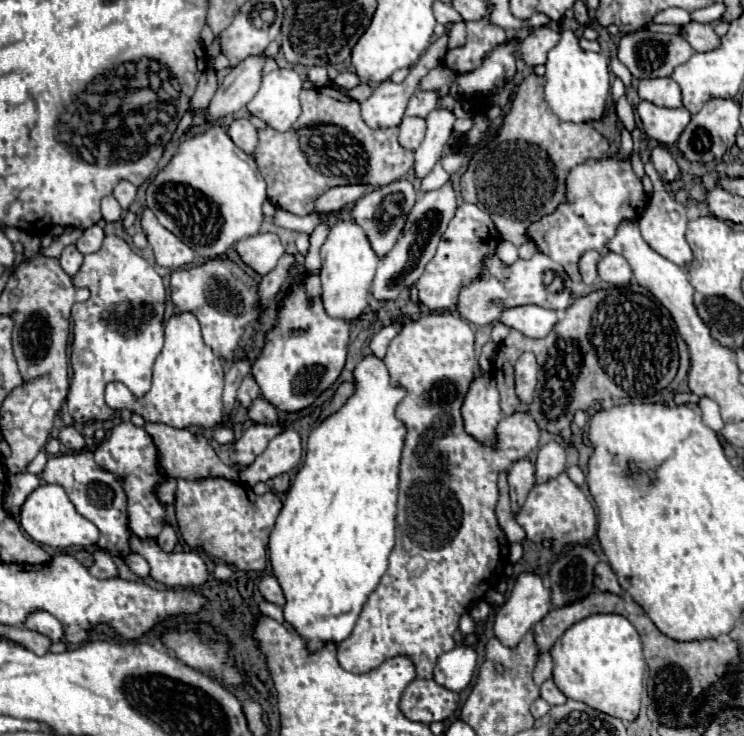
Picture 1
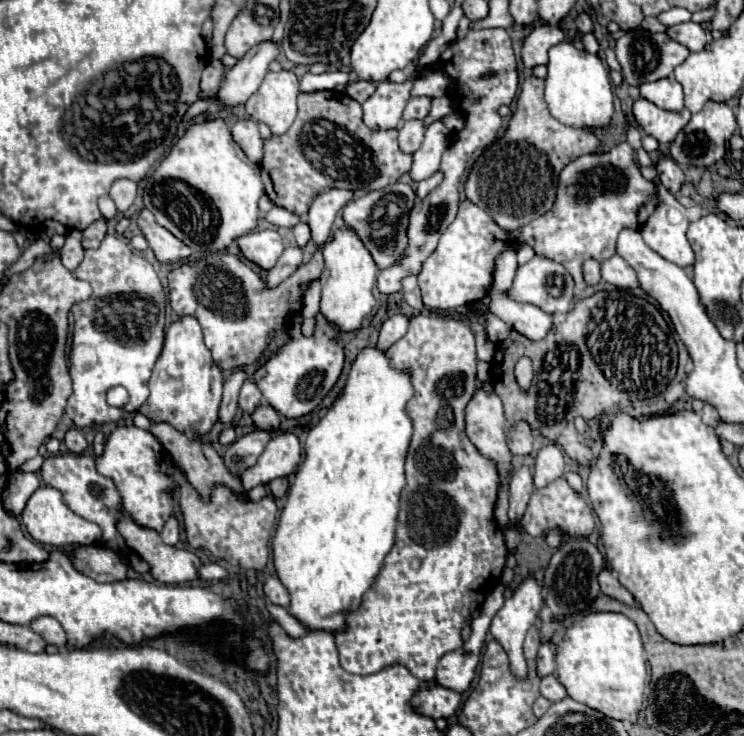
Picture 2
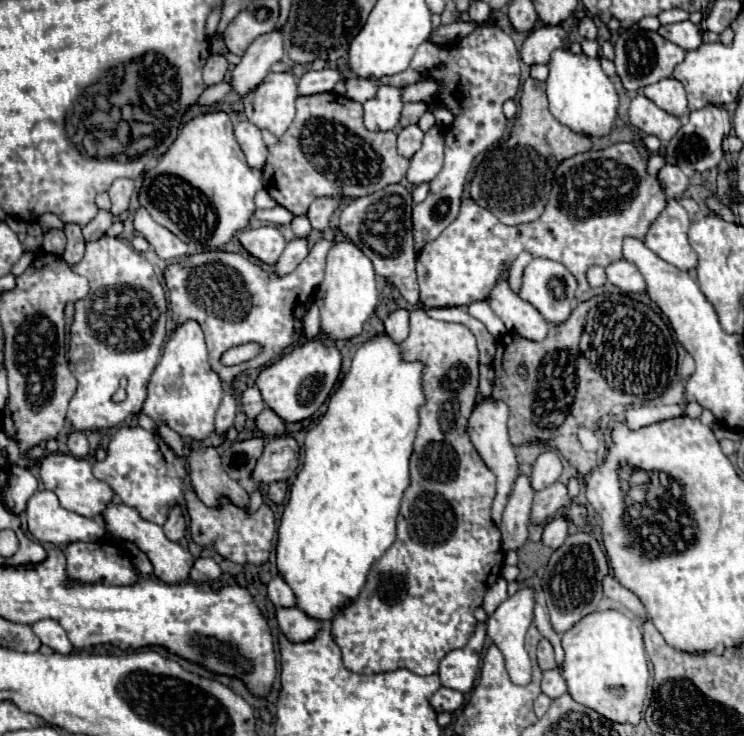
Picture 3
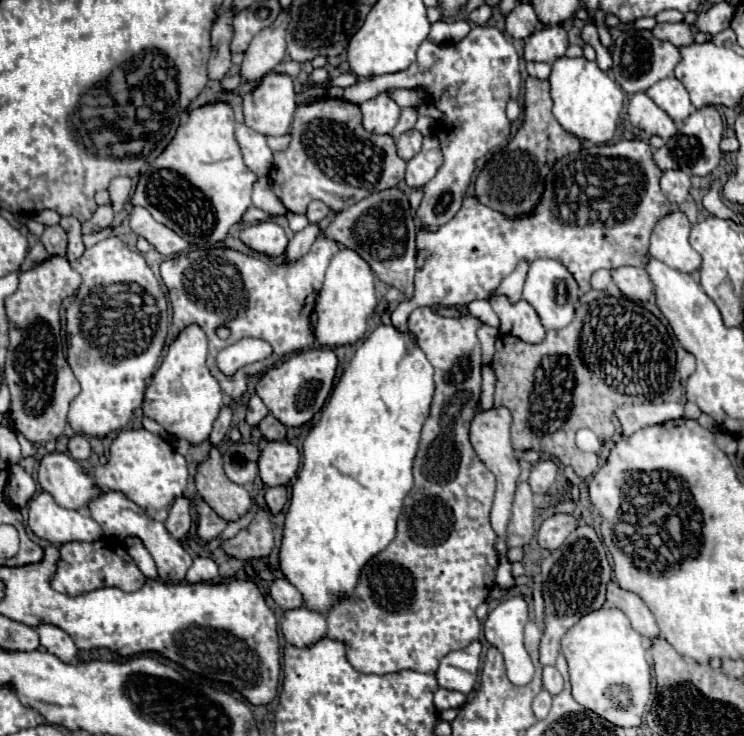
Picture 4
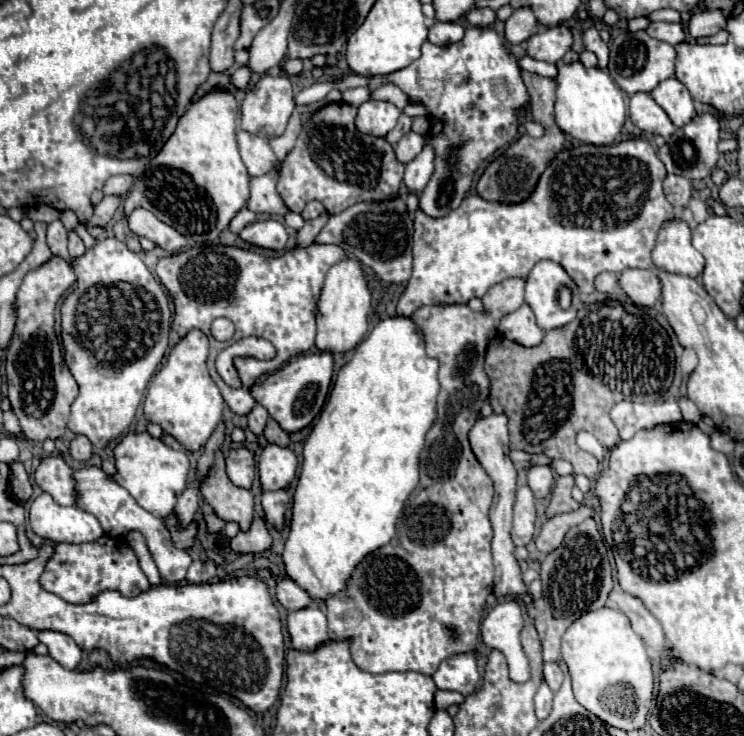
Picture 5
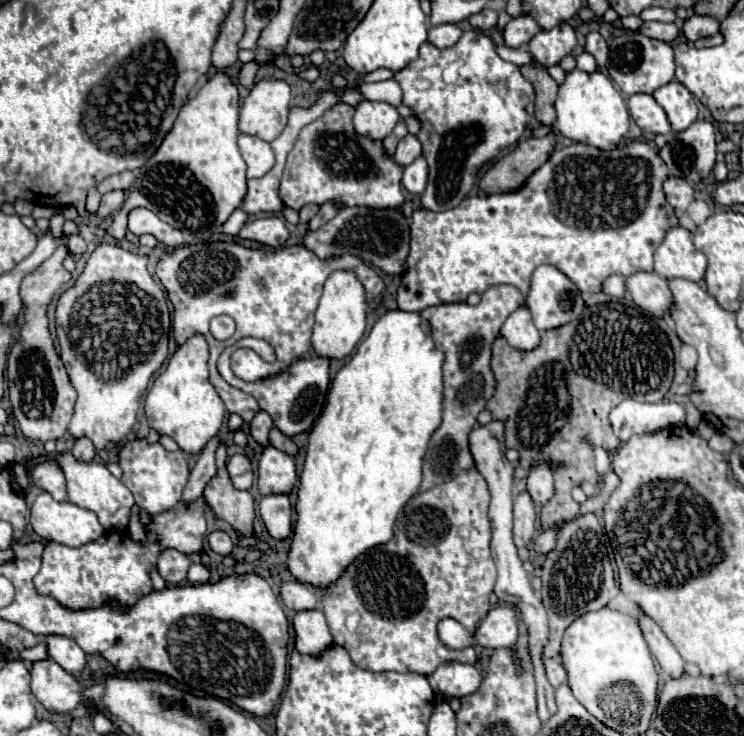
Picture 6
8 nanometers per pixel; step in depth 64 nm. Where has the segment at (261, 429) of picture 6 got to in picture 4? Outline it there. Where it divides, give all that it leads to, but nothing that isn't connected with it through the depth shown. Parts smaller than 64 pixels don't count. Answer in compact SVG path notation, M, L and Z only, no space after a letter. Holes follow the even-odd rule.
M252 394L248 398L248 410L246 410L246 422L250 426L258 426L258 422L268 414L266 404L262 402L262 398L258 394Z

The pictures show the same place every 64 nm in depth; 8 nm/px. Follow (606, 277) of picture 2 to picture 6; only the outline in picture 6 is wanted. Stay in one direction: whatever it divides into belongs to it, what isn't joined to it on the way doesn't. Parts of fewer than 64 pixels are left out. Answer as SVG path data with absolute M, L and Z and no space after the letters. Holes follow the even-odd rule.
M636 272L626 278L626 292L642 310L664 316L672 304L668 280L656 272Z

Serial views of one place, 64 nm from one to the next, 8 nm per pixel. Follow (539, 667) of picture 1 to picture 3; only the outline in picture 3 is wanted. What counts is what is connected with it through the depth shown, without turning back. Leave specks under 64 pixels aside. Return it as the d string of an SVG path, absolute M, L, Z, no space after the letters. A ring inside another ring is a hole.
M542 638L540 644L538 644L538 666L540 666L542 672L558 668L558 666L556 666L556 660L554 660L554 650L552 650L550 642L544 640L544 638Z

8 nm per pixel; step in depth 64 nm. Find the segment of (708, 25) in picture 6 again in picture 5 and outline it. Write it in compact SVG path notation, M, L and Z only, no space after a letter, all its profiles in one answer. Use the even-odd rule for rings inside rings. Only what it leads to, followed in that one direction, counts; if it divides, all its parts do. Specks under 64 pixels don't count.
M702 10L690 18L688 32L694 38L712 36L718 30L724 30L726 22L728 22L728 16L722 10Z

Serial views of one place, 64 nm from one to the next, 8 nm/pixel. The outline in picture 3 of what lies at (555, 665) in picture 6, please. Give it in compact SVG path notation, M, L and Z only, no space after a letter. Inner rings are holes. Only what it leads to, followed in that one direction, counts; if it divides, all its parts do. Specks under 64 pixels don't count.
M552 670L552 672L544 672L542 676L542 692L548 696L548 698L558 698L566 692L566 682L564 678L560 676L558 670Z

